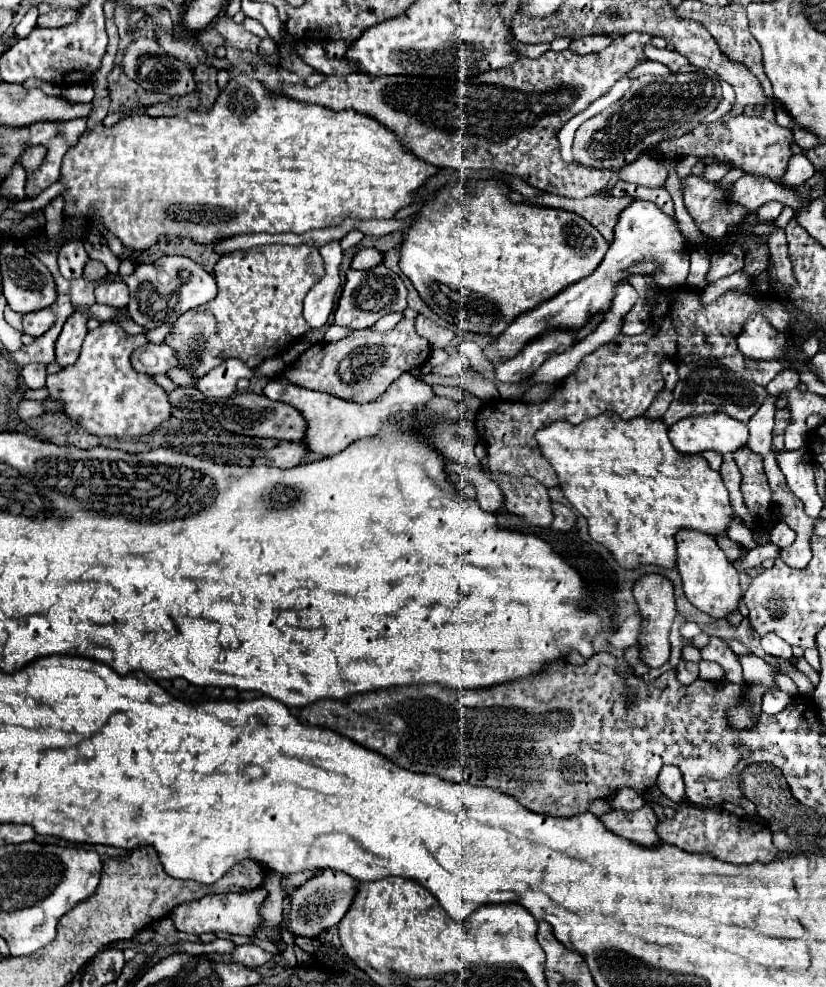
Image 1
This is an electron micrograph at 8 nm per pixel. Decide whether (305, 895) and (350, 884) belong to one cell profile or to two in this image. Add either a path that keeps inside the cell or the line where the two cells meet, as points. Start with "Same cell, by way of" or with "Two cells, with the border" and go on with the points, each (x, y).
Same cell, by way of (313, 886)

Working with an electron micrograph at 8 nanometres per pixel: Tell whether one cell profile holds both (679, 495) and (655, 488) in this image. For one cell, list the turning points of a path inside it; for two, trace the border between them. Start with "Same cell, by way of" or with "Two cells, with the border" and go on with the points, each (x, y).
Same cell, by way of (669, 489)

